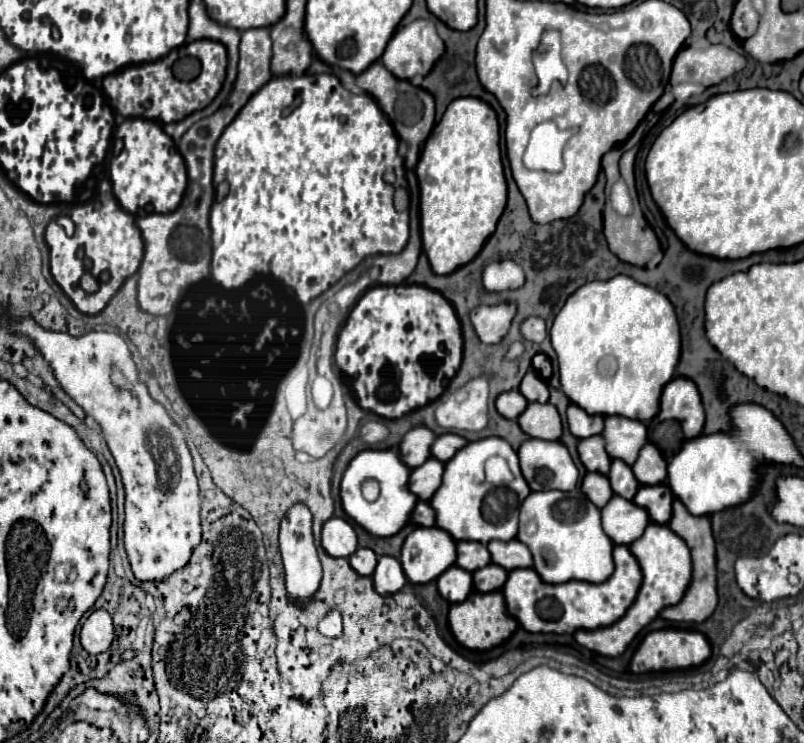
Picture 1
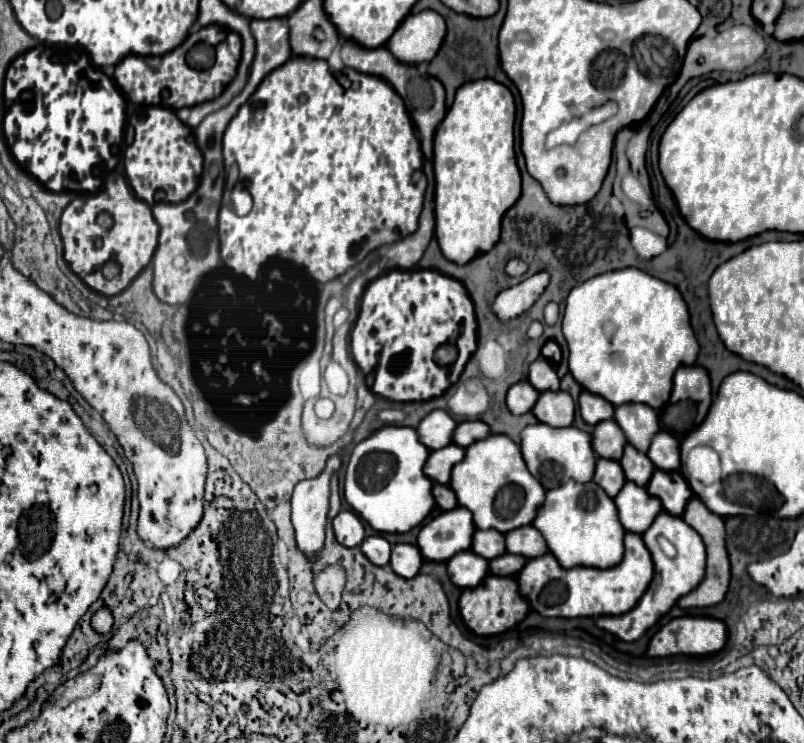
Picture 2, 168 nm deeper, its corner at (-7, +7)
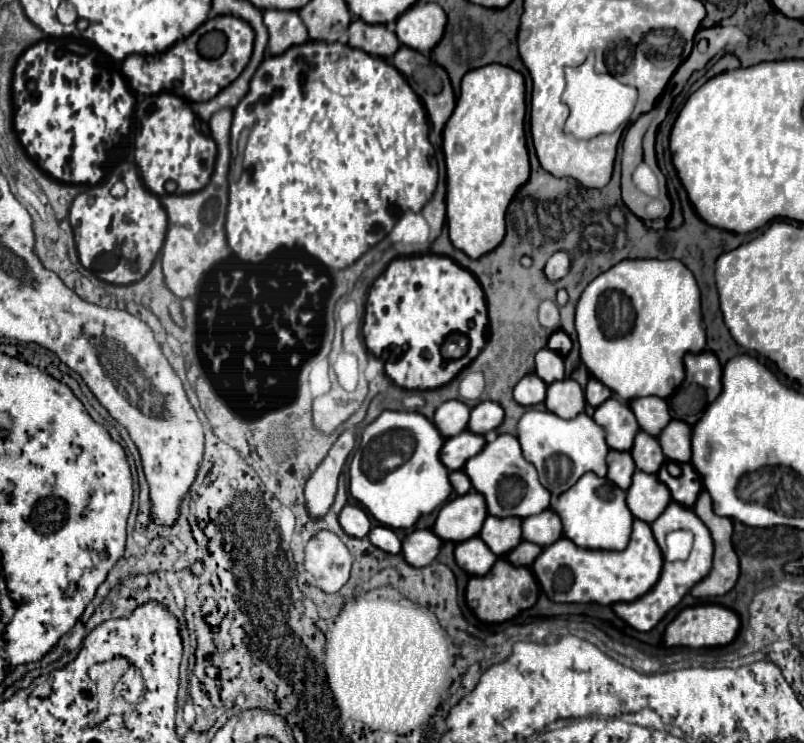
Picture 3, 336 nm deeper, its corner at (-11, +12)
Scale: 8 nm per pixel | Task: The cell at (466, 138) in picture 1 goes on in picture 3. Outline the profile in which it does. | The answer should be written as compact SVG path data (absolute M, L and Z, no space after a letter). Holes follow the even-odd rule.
M485 65L477 71L469 71L461 81L461 95L457 107L443 129L443 153L447 165L447 227L451 243L469 255L479 259L493 251L505 237L505 209L515 191L529 179L529 155L525 145L525 81L523 75L503 65Z

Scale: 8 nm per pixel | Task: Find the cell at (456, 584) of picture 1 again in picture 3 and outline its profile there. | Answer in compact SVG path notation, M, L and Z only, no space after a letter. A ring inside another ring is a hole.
M473 537L455 547L455 561L465 573L481 577L491 571L497 555L493 555L493 551L489 551L479 537Z

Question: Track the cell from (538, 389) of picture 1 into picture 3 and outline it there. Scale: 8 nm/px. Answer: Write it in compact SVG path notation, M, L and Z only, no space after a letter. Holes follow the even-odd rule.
M541 349L535 357L535 373L549 385L555 381L565 379L565 369L563 369L563 359L555 351Z

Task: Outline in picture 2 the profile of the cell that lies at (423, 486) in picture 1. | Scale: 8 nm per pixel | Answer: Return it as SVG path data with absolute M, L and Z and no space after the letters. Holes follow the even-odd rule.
M447 444L445 448L433 450L427 464L425 464L425 474L439 482L439 484L449 484L451 480L451 468L465 458L465 448L457 444Z

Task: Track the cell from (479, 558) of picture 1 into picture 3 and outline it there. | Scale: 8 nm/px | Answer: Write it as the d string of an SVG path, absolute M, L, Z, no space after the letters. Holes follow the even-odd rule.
M489 515L479 537L497 557L503 557L521 543L521 519L493 519Z

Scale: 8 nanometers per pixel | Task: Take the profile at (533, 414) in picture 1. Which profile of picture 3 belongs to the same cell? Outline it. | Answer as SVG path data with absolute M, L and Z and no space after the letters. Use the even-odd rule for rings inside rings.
M563 379L561 383L551 383L547 387L545 407L559 415L561 419L573 419L585 409L585 397L577 381Z

